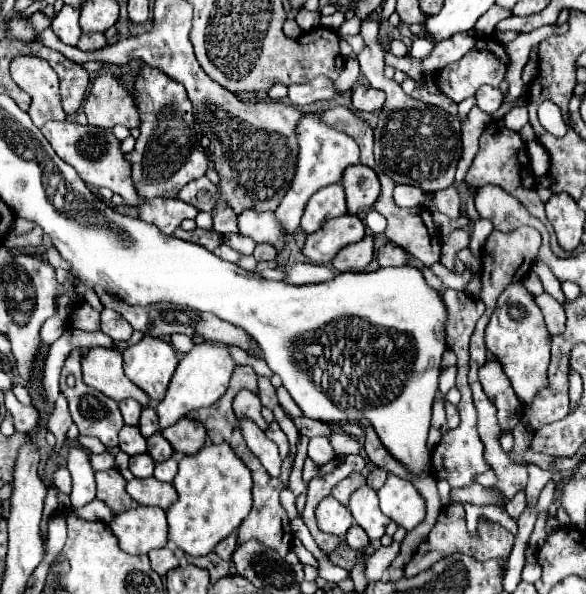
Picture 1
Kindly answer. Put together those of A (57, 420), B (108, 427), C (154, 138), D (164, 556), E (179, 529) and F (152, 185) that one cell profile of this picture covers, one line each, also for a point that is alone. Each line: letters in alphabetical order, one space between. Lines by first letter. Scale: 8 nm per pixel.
A
B
C F
D
E

